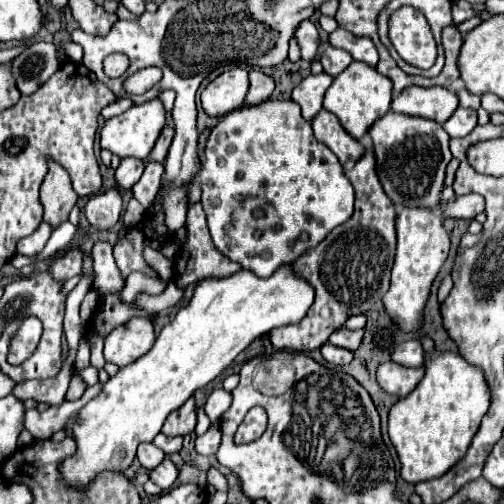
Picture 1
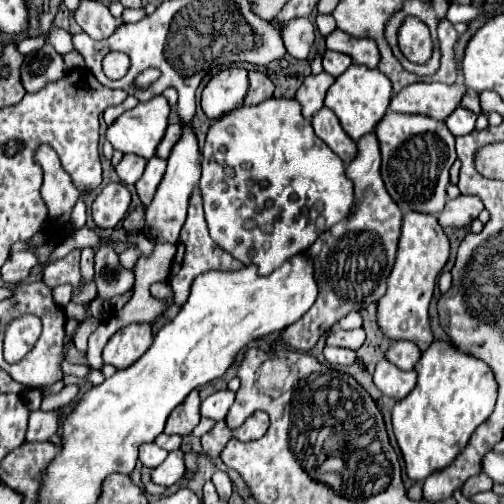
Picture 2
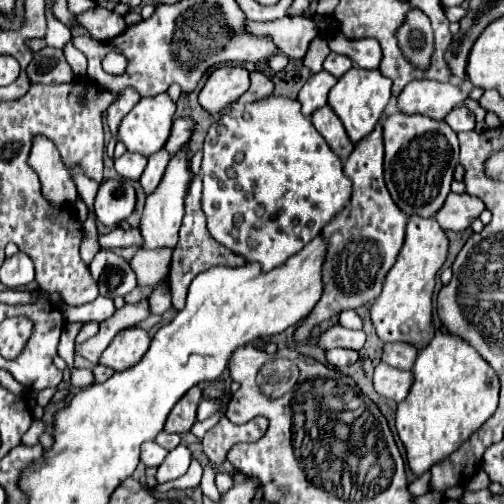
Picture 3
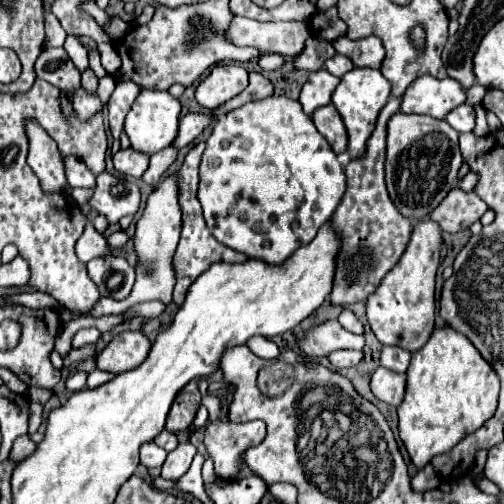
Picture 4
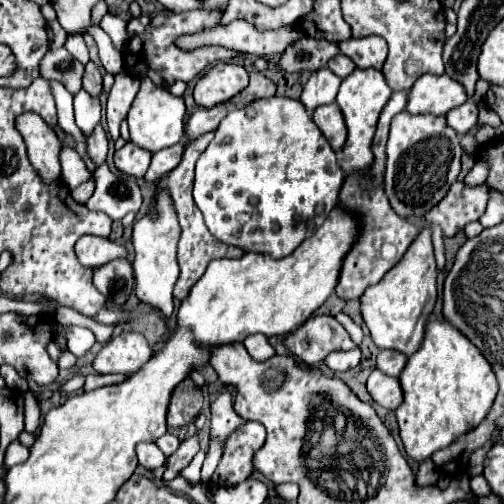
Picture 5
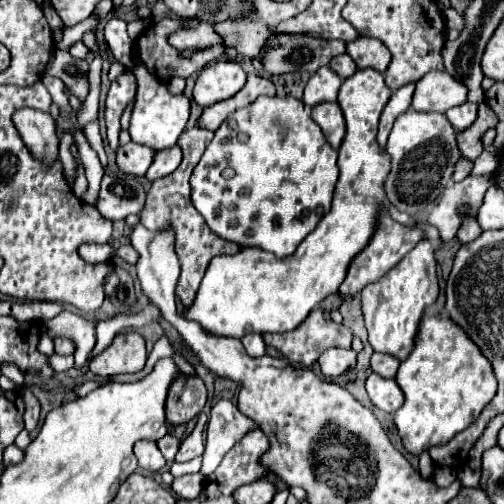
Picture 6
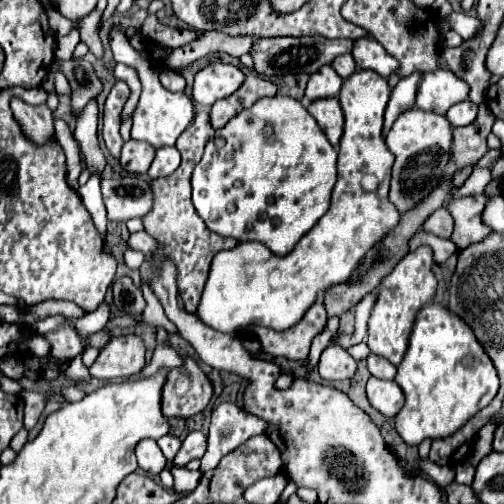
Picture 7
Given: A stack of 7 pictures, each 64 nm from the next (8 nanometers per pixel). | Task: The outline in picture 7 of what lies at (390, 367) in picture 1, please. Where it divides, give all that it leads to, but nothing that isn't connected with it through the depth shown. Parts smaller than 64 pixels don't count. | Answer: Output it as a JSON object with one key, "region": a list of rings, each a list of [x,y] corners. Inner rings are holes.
{"region":[[[370,378],[366,384],[366,394],[372,408],[376,408],[380,414],[388,418],[396,416],[404,406],[404,392],[396,382]]]}

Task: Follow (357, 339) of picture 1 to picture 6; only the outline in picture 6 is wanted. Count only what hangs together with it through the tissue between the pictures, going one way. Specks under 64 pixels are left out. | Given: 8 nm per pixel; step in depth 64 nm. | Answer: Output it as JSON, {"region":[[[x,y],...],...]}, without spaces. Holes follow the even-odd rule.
{"region":[[[314,308],[310,312],[310,316],[296,328],[296,330],[290,330],[290,332],[284,332],[284,334],[262,334],[266,346],[272,346],[276,348],[284,358],[288,358],[290,362],[298,362],[298,364],[304,364],[304,366],[312,366],[318,356],[330,348],[330,346],[340,346],[340,348],[350,348],[352,344],[352,332],[348,328],[342,328],[342,324],[334,324],[330,320],[330,314],[328,310],[322,310],[322,308]]]}

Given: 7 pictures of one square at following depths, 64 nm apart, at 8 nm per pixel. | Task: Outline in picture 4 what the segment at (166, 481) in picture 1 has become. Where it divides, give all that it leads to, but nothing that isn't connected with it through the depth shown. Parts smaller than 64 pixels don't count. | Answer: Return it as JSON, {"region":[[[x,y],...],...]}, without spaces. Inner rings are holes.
{"region":[[[190,442],[178,444],[178,448],[168,454],[160,476],[166,480],[178,480],[190,467],[194,454],[196,454],[196,446],[192,446]]]}

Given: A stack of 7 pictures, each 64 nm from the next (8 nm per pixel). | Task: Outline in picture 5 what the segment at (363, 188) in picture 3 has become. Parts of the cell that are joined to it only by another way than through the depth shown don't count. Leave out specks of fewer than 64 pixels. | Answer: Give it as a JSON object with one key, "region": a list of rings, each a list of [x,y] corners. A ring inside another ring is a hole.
{"region":[[[400,90],[394,92],[392,98],[388,100],[388,104],[384,106],[380,120],[378,120],[378,128],[376,128],[376,136],[374,136],[374,164],[372,170],[366,176],[348,176],[342,184],[340,190],[340,200],[346,208],[352,208],[360,214],[360,238],[358,244],[354,244],[354,248],[350,250],[350,254],[344,260],[342,272],[340,272],[340,280],[336,286],[336,294],[344,300],[350,298],[358,298],[368,286],[376,284],[382,280],[382,276],[394,266],[398,264],[398,260],[404,256],[404,252],[408,250],[408,246],[412,244],[412,240],[416,238],[416,234],[420,232],[420,228],[416,228],[414,224],[406,222],[404,218],[396,216],[396,212],[392,212],[392,206],[388,204],[388,198],[384,196],[382,190],[382,172],[384,172],[384,162],[386,162],[386,140],[388,140],[388,130],[390,130],[390,120],[400,114],[408,104],[408,92]]]}

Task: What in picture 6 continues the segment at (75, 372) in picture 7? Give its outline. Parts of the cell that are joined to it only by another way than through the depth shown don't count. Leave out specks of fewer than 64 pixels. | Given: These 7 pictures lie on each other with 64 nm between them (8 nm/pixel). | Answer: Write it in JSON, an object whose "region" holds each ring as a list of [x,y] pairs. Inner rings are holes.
{"region":[[[60,312],[52,320],[46,320],[42,324],[42,332],[48,334],[50,338],[56,336],[68,336],[76,342],[76,352],[74,352],[74,368],[82,370],[86,364],[86,356],[96,344],[96,320],[92,318],[76,318],[74,312]]]}

